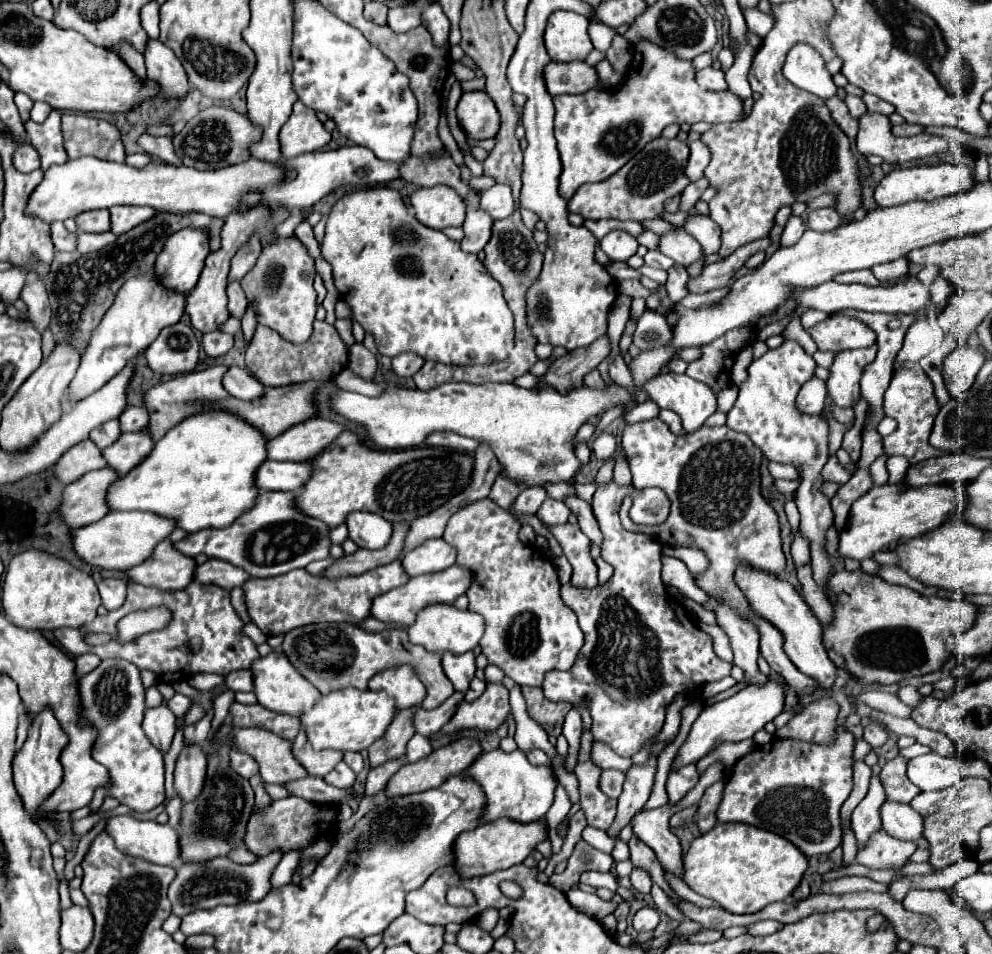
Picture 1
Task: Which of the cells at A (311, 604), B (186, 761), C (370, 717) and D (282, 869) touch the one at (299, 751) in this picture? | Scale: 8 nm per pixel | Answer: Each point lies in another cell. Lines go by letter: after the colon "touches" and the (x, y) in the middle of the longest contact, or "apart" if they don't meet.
A: apart
B: apart
C: touches (316, 749)
D: apart

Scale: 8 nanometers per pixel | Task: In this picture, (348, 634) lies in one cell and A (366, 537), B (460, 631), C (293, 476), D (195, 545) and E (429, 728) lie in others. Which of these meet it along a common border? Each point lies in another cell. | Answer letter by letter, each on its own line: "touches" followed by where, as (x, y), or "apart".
A: apart
B: touches (421, 645)
C: apart
D: apart
E: touches (438, 705)

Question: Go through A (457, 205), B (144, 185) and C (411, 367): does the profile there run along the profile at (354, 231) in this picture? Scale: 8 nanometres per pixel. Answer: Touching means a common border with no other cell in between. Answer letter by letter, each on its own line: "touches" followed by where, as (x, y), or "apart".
A: touches (423, 223)
B: touches (371, 186)
C: touches (410, 351)

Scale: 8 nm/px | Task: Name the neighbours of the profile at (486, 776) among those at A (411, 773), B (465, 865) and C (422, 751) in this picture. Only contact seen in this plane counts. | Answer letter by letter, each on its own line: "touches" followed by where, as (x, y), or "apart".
A: touches (473, 762)
B: touches (512, 819)
C: apart

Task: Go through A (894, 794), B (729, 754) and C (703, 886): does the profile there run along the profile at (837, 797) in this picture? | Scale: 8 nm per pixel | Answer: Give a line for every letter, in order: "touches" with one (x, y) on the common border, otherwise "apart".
A: apart
B: touches (743, 755)
C: touches (769, 831)

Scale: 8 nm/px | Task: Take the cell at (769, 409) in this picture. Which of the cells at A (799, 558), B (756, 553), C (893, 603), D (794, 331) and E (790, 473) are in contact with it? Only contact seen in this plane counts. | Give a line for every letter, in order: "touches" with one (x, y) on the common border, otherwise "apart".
A: touches (808, 545)
B: touches (747, 437)
C: touches (829, 580)
D: touches (799, 345)
E: touches (783, 463)

